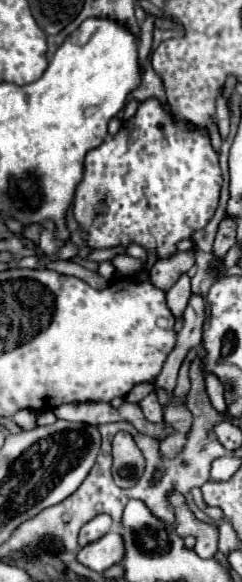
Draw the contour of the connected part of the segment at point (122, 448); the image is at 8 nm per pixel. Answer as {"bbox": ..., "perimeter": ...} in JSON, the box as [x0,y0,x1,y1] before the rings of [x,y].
{"bbox":[113,431,145,487],"perimeter":[[[119,431],[113,437],[113,479],[119,487],[131,487],[143,475],[145,459],[133,441],[133,435]]]}

